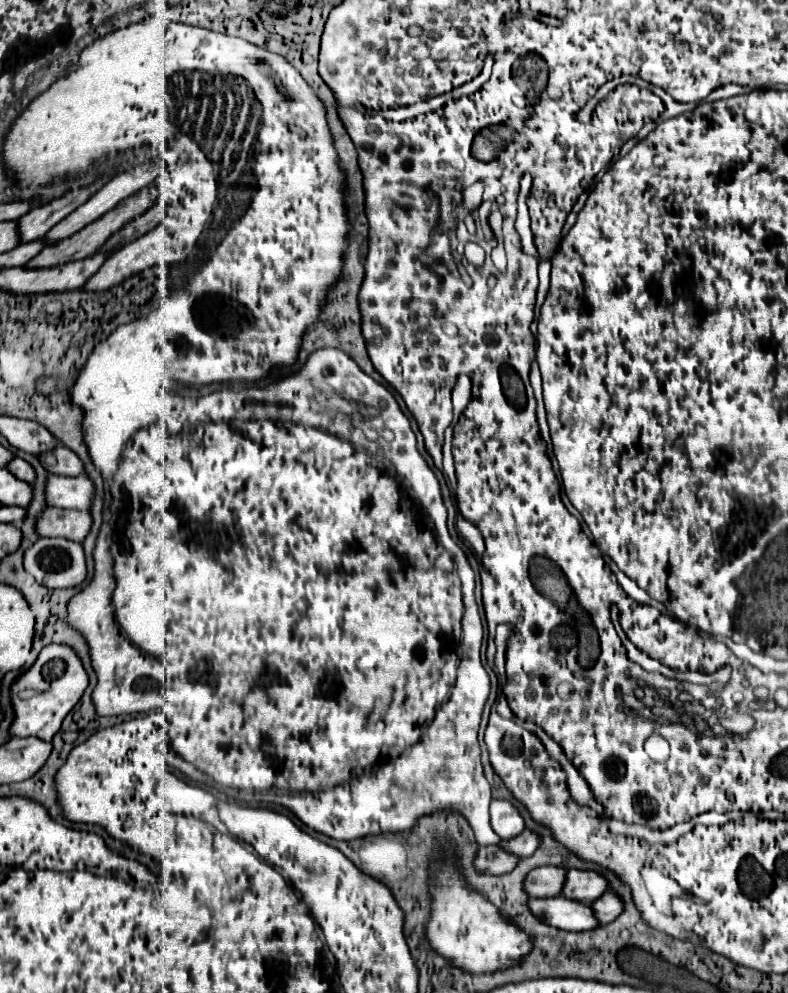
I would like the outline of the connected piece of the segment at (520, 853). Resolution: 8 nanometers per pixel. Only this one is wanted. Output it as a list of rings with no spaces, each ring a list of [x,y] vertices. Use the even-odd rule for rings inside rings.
[[[524,829],[520,835],[516,835],[516,837],[508,839],[508,841],[500,841],[498,845],[504,847],[504,851],[508,851],[510,855],[516,855],[516,857],[522,859],[522,857],[528,857],[528,855],[532,855],[536,851],[536,843],[538,843],[536,835],[532,831],[528,831],[528,829]]]

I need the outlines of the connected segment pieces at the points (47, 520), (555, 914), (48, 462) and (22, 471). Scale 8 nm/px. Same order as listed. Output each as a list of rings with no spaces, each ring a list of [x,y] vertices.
[[[58,507],[42,509],[36,521],[38,537],[64,537],[70,541],[84,541],[92,525],[88,511],[68,511]]]
[[[562,895],[548,899],[528,899],[528,909],[544,923],[564,931],[586,931],[598,925],[590,905],[564,899]]]
[[[56,445],[52,451],[42,453],[40,461],[44,465],[44,469],[48,473],[56,473],[56,475],[68,475],[68,477],[76,477],[84,473],[82,461],[76,457],[76,453],[72,453],[68,447],[64,445]]]
[[[18,457],[10,459],[10,461],[6,463],[6,469],[8,469],[16,479],[20,479],[20,481],[24,481],[24,483],[32,483],[32,481],[34,481],[34,469],[32,469],[24,459],[18,459]]]

